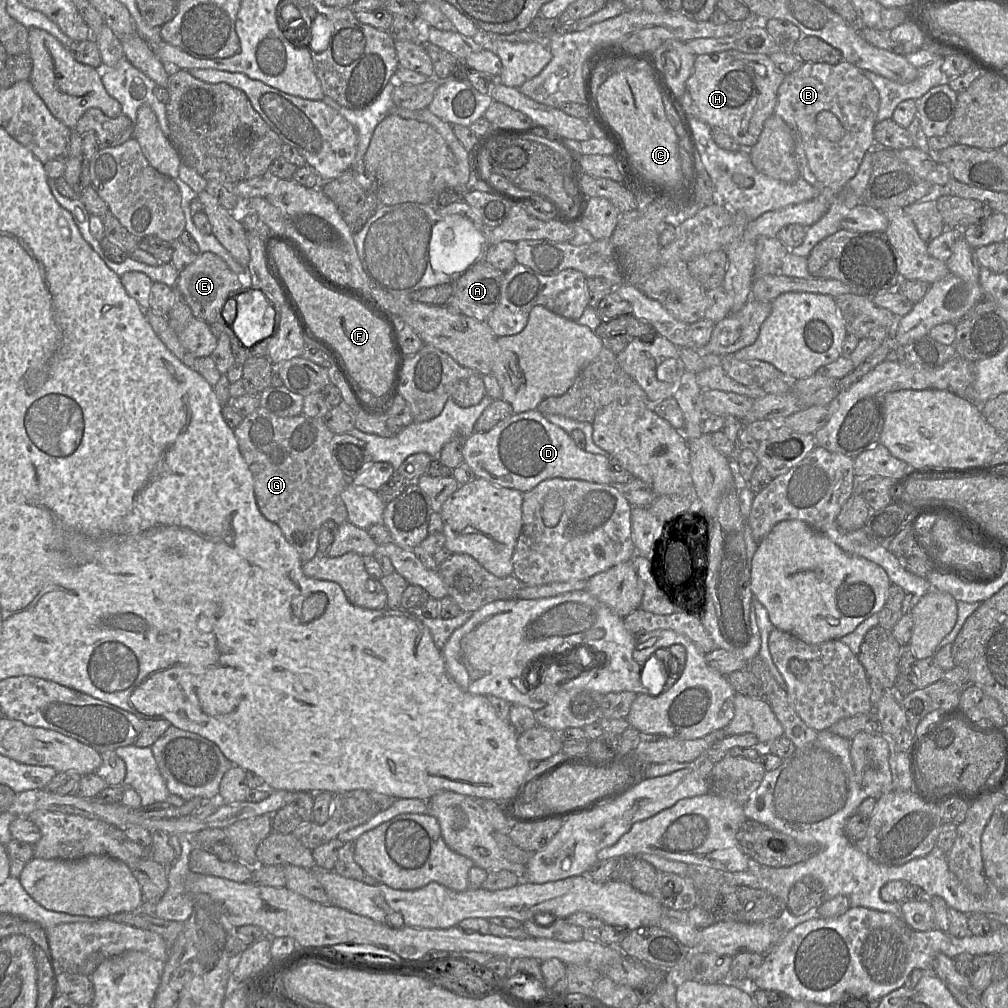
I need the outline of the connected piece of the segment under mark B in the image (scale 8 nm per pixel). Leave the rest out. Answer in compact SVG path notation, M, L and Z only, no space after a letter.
M840 61L837 64L804 62L800 68L786 75L777 91L777 101L774 114L781 117L791 128L795 138L794 158L799 169L800 177L819 190L819 194L833 200L858 171L865 153L875 146L874 127L877 123L876 116L879 108L879 94L872 82L856 66Z

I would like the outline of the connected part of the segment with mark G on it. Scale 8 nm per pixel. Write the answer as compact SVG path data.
M259 406L243 418L234 434L254 483L262 515L275 523L286 540L298 551L302 563L318 553L320 528L328 520L337 525L348 519L341 493L349 483L332 453L334 433L323 418L304 414L280 417Z

